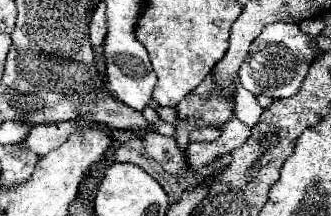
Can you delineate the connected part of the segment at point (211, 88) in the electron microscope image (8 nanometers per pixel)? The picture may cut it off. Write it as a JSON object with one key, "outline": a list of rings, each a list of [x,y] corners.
{"outline":[[[211,72],[195,90],[191,90],[179,102],[175,110],[177,132],[173,138],[177,146],[185,150],[189,146],[189,136],[195,128],[223,128],[235,114],[235,100],[233,94],[221,90]]]}

